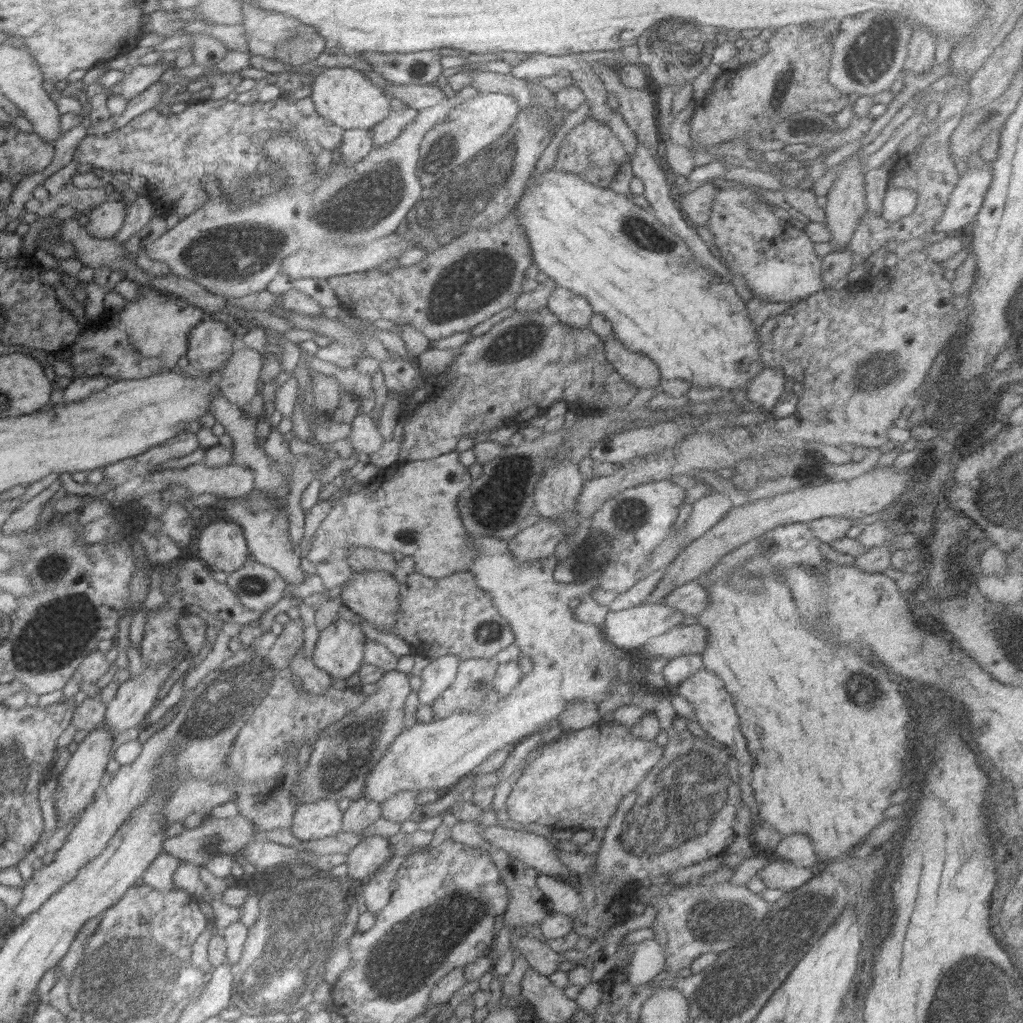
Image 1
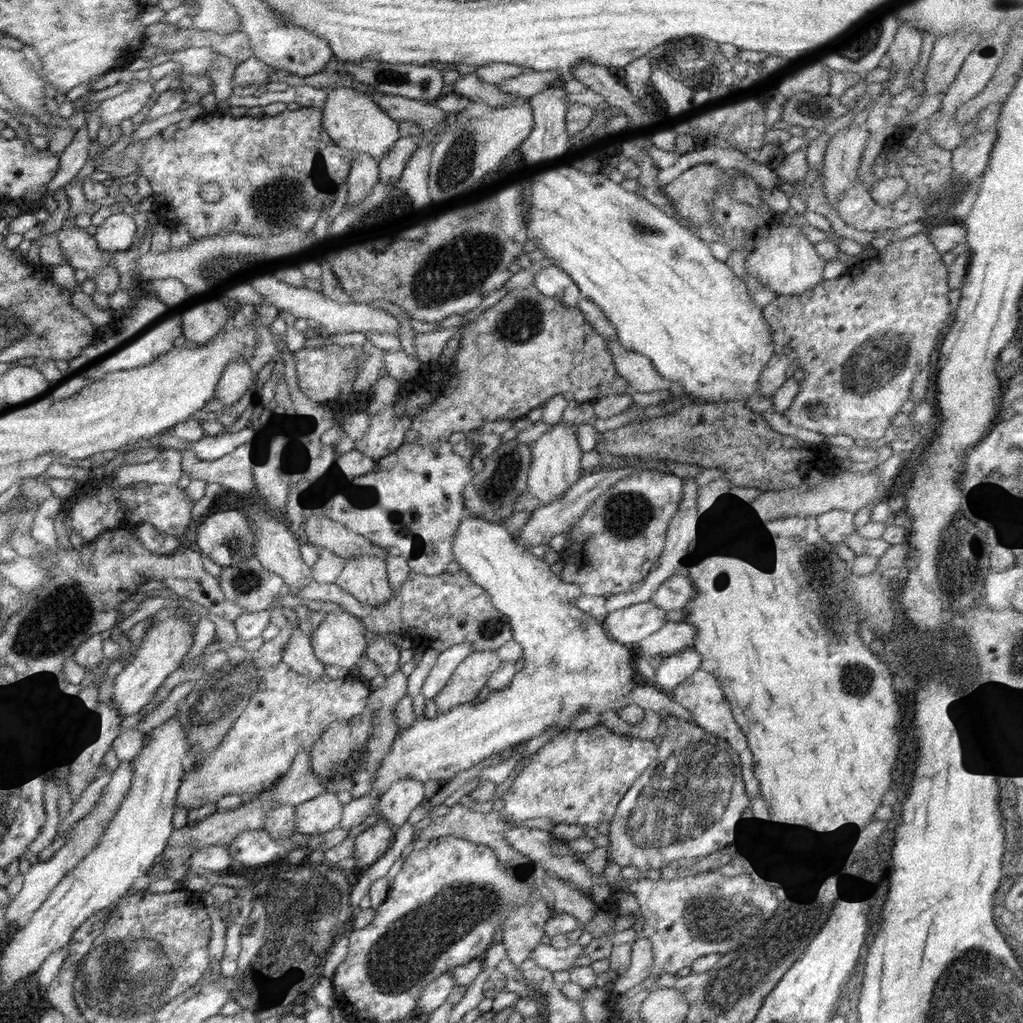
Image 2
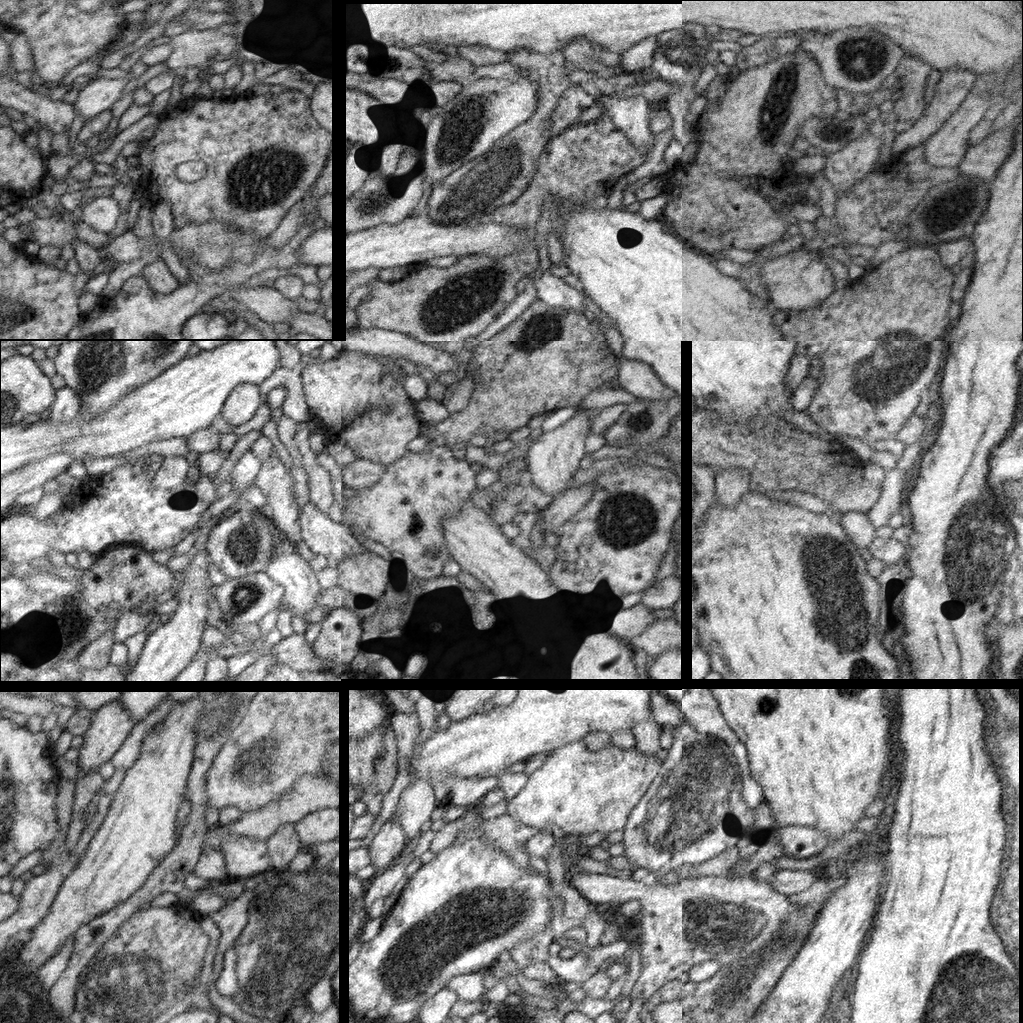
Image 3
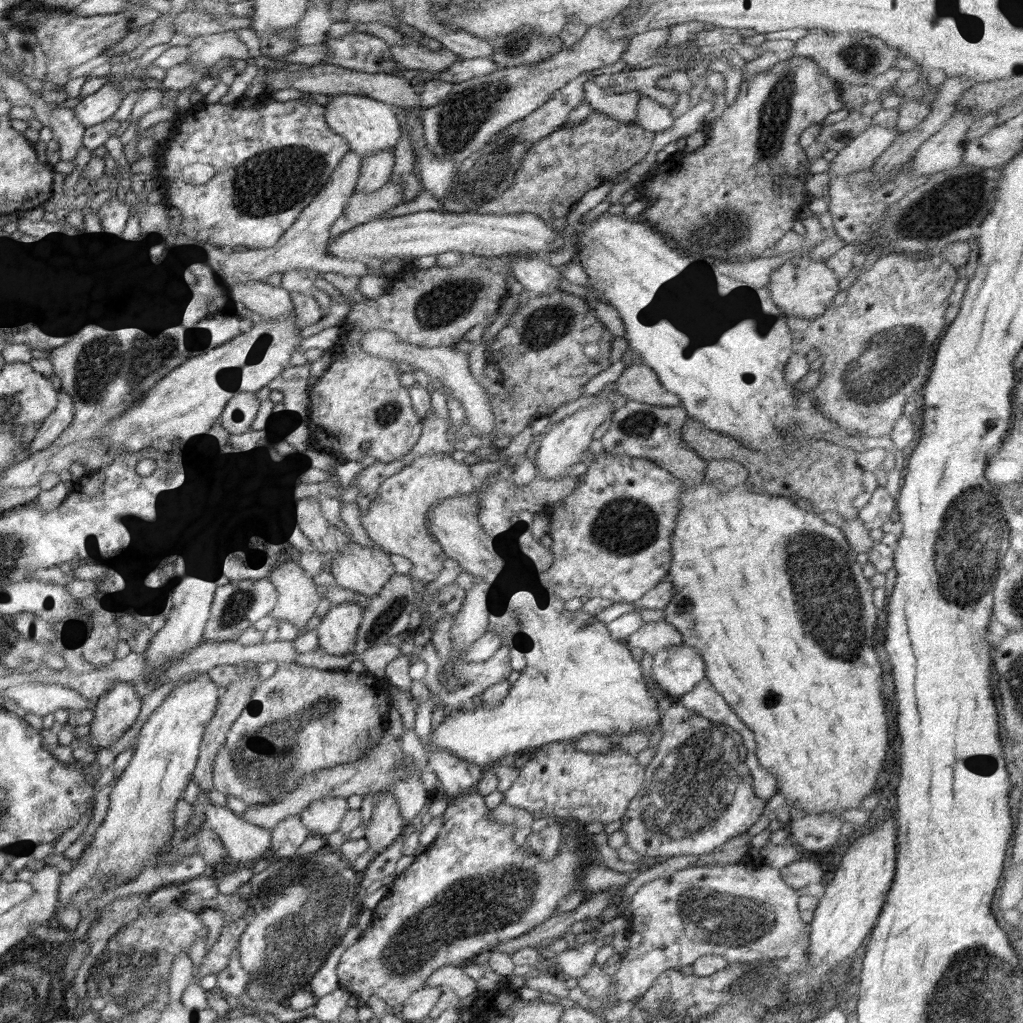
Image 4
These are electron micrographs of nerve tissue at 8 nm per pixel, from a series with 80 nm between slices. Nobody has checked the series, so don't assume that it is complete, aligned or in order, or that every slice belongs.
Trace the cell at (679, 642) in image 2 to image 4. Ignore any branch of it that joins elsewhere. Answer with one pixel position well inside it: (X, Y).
(652, 637)

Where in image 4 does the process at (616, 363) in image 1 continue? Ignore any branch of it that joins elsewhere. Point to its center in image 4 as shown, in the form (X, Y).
(639, 383)

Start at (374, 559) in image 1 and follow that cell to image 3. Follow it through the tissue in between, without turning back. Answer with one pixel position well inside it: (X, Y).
(337, 543)

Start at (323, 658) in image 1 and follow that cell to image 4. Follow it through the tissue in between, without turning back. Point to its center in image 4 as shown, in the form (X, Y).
(337, 633)

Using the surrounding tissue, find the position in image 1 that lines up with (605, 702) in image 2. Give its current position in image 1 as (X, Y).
(606, 704)

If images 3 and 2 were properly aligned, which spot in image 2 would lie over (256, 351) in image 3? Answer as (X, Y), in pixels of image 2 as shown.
(248, 334)

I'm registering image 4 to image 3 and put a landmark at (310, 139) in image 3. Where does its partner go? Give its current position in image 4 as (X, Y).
(319, 142)

